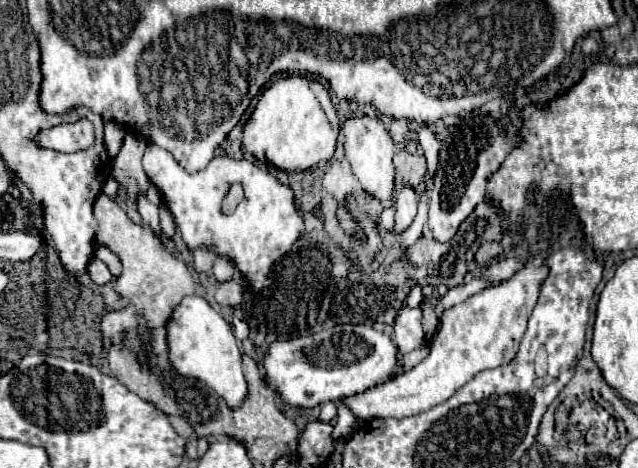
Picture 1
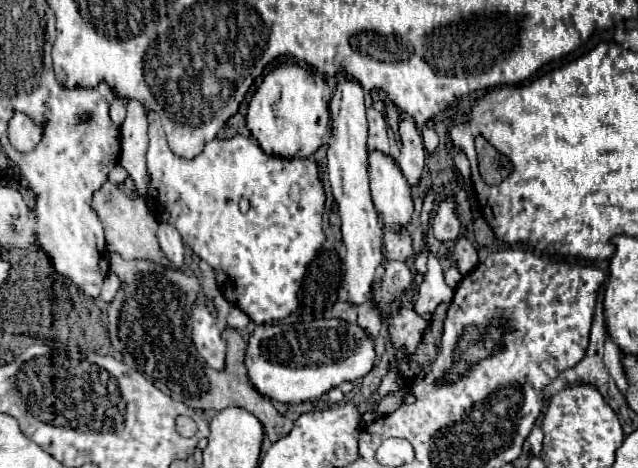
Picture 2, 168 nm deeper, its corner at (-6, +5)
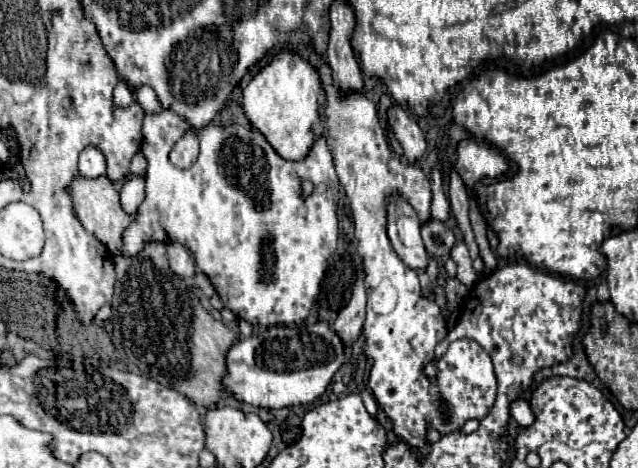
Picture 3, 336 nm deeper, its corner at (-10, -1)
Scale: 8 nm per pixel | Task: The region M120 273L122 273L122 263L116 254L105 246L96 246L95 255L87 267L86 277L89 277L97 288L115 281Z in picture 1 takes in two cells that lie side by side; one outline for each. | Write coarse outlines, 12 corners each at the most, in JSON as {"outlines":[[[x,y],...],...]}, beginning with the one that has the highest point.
{"outlines":[[[96,246],[95,255],[115,277],[122,273],[121,260],[105,246]],[[96,255],[87,267],[86,277],[97,287],[115,281],[108,266]]]}

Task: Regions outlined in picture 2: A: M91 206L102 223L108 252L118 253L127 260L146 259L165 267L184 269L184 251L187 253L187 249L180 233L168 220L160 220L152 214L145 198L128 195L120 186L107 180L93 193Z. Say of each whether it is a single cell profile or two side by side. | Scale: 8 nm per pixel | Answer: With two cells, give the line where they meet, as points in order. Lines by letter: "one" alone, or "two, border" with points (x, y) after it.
A: two, border (160, 220), (157, 224), (155, 236), (163, 256), (173, 267)

